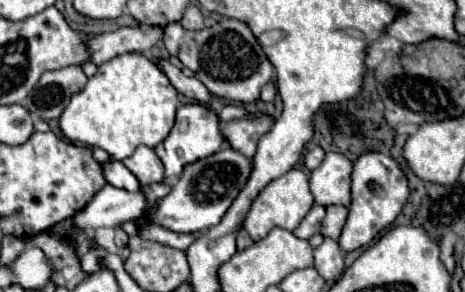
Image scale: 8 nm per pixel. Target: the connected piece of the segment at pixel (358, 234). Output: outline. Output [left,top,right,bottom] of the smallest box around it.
[337,152,409,252]

